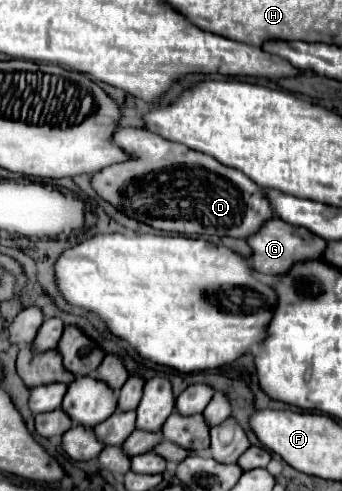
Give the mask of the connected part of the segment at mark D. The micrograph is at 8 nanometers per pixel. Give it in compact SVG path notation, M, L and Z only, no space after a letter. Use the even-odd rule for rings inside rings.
M116 129L112 135L112 143L130 155L128 161L110 165L92 175L92 189L98 193L100 199L114 205L126 217L152 225L154 229L168 231L168 233L186 233L186 235L230 235L244 239L258 231L258 227L272 217L270 205L264 199L262 187L258 187L252 179L248 179L242 171L224 167L214 157L192 151L182 143L166 141L160 135L150 133L148 129Z

